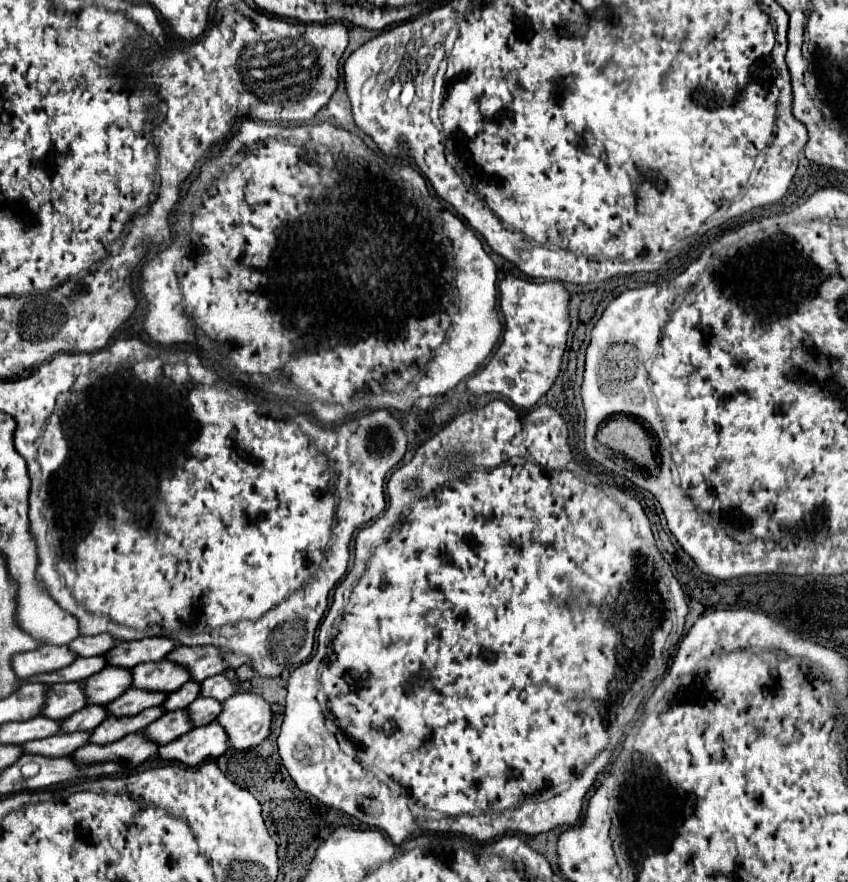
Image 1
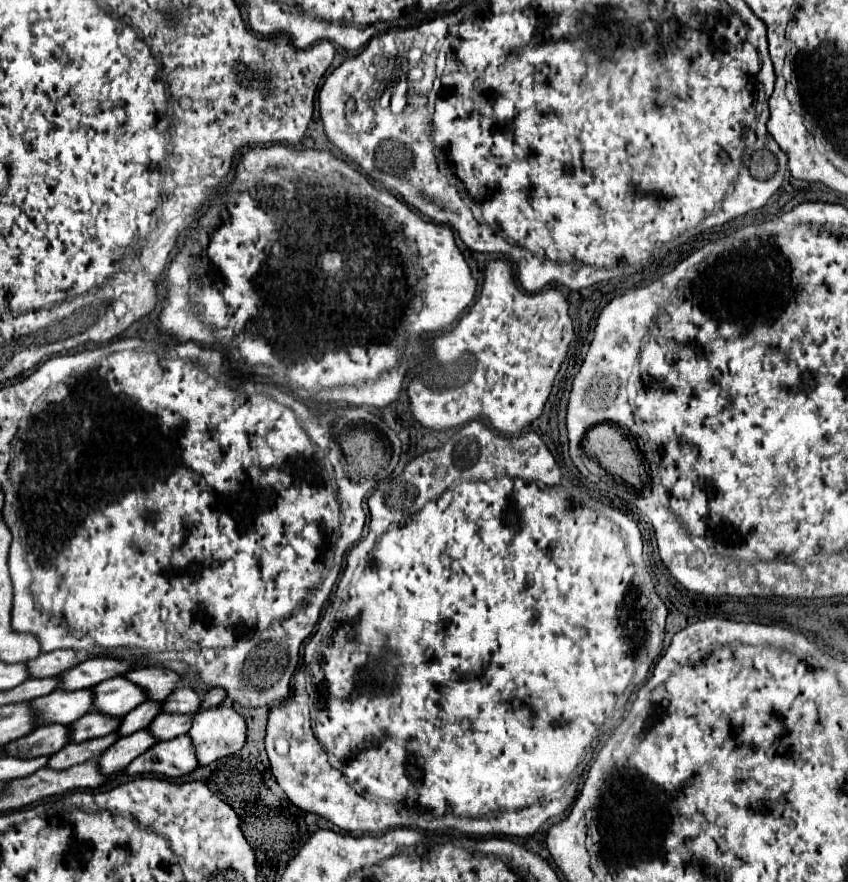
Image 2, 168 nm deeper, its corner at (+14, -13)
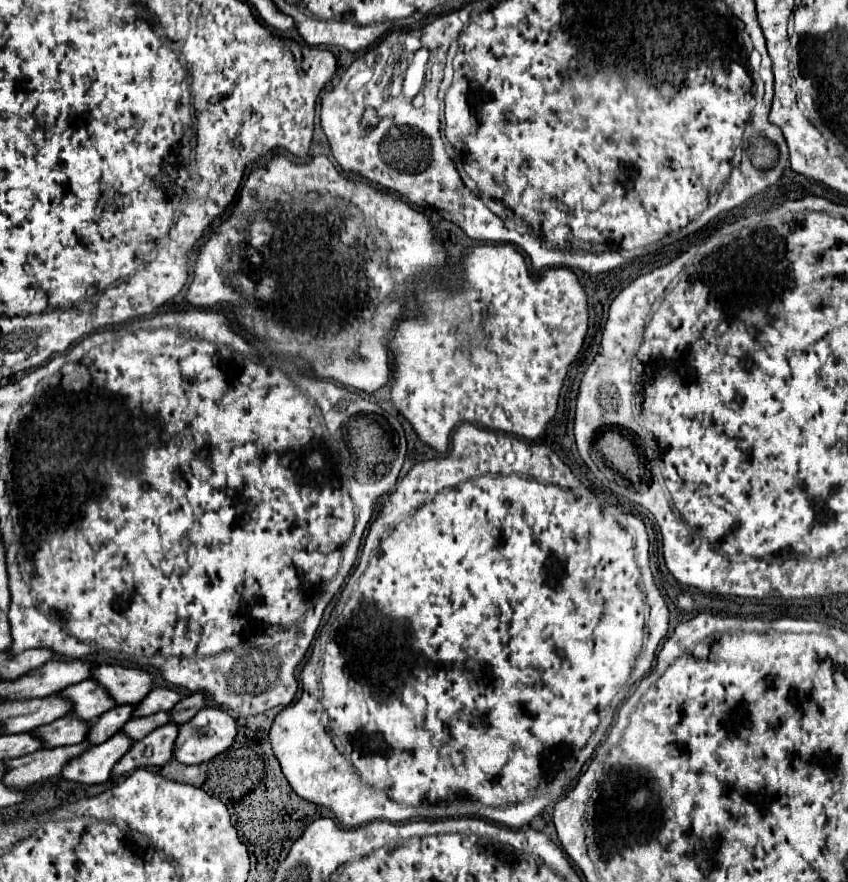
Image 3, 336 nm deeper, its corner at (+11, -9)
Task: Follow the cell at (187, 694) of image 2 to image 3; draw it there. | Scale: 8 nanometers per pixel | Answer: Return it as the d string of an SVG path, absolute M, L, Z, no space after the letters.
M152 688L150 694L138 702L134 706L134 716L150 716L150 714L156 714L160 710L164 712L170 712L172 706L180 700L180 694L174 692L174 690L168 690L168 688Z

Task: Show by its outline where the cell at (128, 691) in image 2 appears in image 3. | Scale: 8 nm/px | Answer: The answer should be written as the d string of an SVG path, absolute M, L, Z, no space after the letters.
M84 680L76 686L68 686L58 694L60 698L68 698L68 702L72 704L70 712L84 722L94 722L100 714L116 706L108 692L94 680Z

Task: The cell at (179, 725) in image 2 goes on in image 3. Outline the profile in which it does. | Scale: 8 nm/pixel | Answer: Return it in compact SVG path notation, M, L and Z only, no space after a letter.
M158 712L158 714L152 714L152 716L146 716L146 718L130 718L128 724L124 724L124 728L120 730L122 734L126 734L128 738L132 740L142 740L146 734L150 734L156 726L164 726L168 724L170 718L168 718L168 712Z

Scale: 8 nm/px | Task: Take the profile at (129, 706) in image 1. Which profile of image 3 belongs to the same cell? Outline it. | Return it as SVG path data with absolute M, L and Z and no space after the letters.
M64 716L48 726L40 726L32 730L30 734L40 734L40 738L44 738L44 748L70 746L70 744L86 740L88 726L90 726L88 722L82 722L76 716Z

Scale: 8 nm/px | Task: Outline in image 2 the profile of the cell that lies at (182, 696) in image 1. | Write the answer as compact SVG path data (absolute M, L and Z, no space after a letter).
M153 700L143 702L141 706L137 706L135 710L131 710L131 712L121 720L119 734L121 734L121 736L129 736L129 734L133 734L135 730L147 728L157 714L161 714L161 704L159 704L159 702L153 702Z

